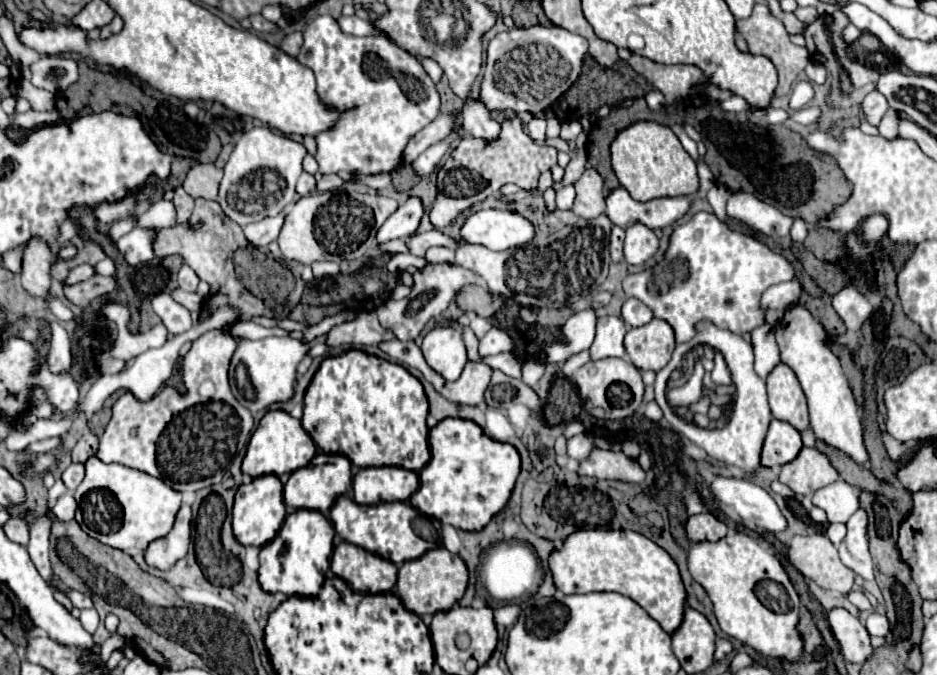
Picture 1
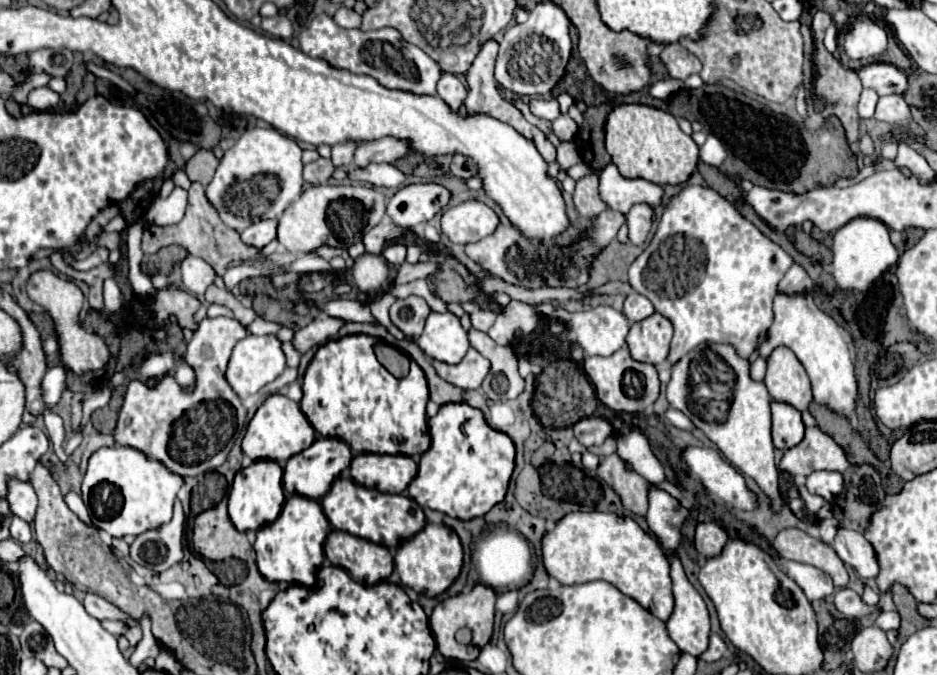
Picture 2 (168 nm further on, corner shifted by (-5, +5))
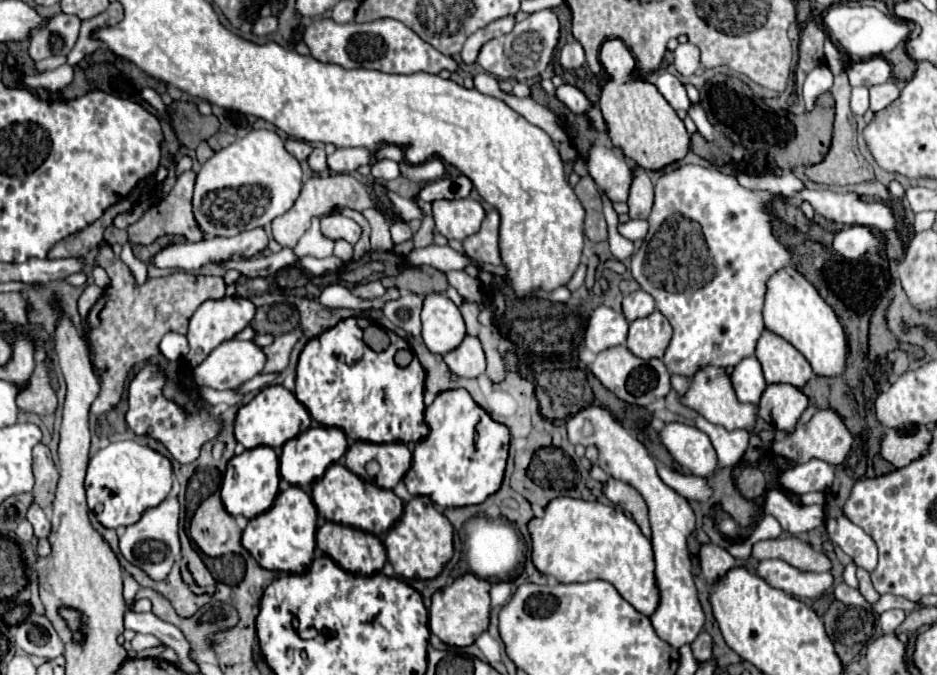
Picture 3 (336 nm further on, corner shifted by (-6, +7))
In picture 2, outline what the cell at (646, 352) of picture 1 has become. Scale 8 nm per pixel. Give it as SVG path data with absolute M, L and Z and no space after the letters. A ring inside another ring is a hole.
M654 313L644 321L634 323L626 337L630 355L636 361L652 365L660 365L666 361L670 339L672 339L672 323L660 313Z

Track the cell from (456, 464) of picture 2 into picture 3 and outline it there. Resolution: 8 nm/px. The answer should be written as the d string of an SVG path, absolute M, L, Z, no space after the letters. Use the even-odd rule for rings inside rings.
M463 389L439 393L433 405L425 409L425 421L429 435L417 443L413 465L403 477L411 495L427 495L435 505L453 509L479 505L499 491L509 453L509 429L505 425L495 423Z

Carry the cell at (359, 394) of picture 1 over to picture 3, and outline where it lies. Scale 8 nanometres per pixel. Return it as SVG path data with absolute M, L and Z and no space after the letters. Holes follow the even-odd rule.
M351 317L351 319L345 319L345 321L341 321L341 323L337 323L333 329L329 329L329 331L325 331L323 335L319 335L319 337L315 337L315 339L311 339L307 345L305 345L305 349L303 349L303 353L299 355L299 363L297 363L297 387L295 387L295 397L307 407L307 411L309 411L309 415L319 423L319 425L325 425L325 427L339 427L351 441L369 441L369 443L417 443L417 441L421 441L421 439L425 439L427 435L429 435L429 427L427 427L427 423L425 423L425 415L423 415L423 411L425 411L425 403L423 403L423 391L425 391L425 373L423 373L423 367L421 367L421 363L419 363L419 359L415 357L413 361L411 361L411 365L409 367L397 367L395 365L395 361L393 361L393 349L387 349L387 351L381 351L381 353L377 353L377 351L373 351L371 347L367 347L365 343L363 343L363 329L361 329L361 321L359 319L355 319L355 317Z

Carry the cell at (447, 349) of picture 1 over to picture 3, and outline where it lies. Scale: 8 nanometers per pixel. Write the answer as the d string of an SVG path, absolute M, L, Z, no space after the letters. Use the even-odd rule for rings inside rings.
M439 293L427 295L421 311L423 341L431 353L445 355L463 343L465 323L455 303Z

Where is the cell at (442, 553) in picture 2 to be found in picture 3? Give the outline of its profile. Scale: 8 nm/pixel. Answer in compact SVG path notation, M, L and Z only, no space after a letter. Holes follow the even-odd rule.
M415 497L405 505L403 517L395 523L395 527L385 537L387 559L393 565L395 573L403 579L421 579L429 581L441 575L443 567L453 557L453 525L449 519L435 509L431 499Z

